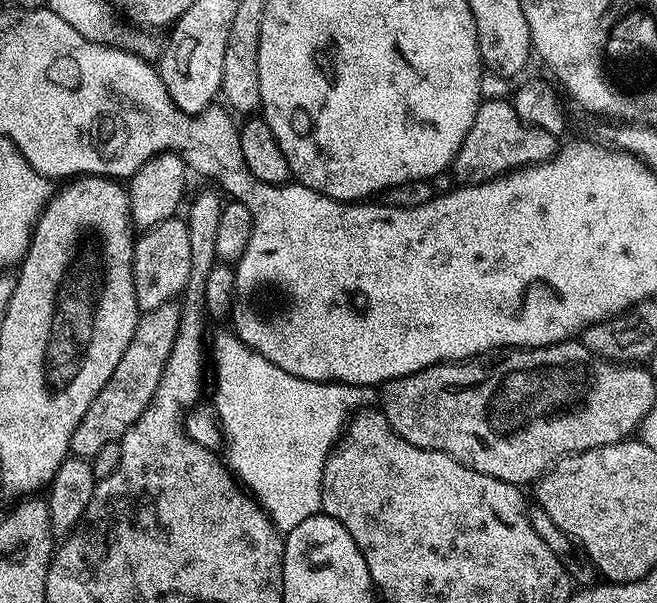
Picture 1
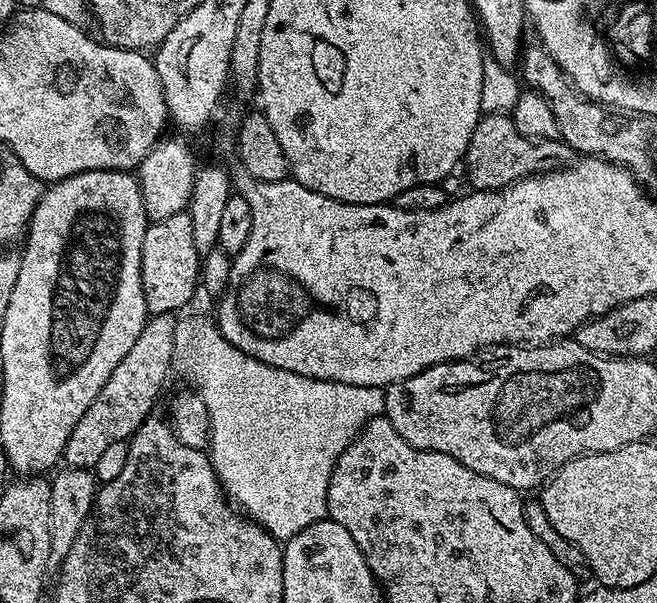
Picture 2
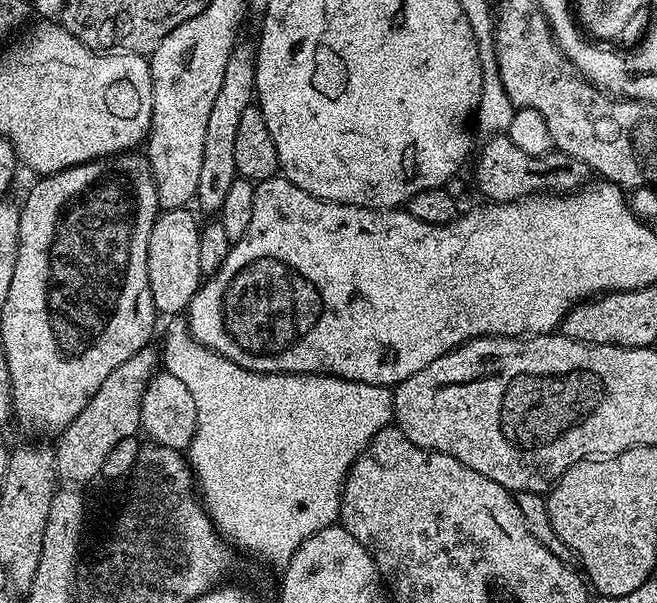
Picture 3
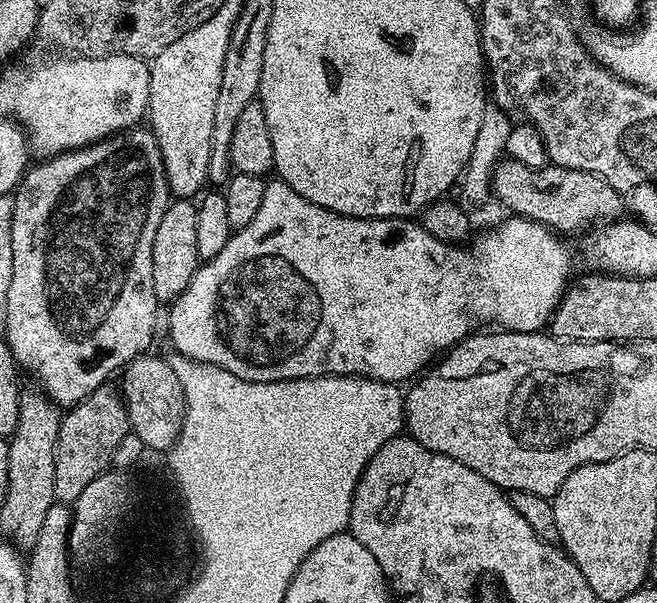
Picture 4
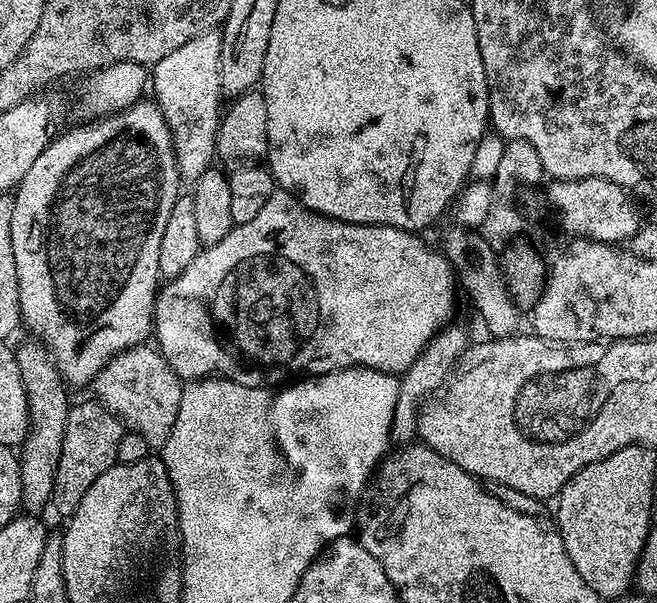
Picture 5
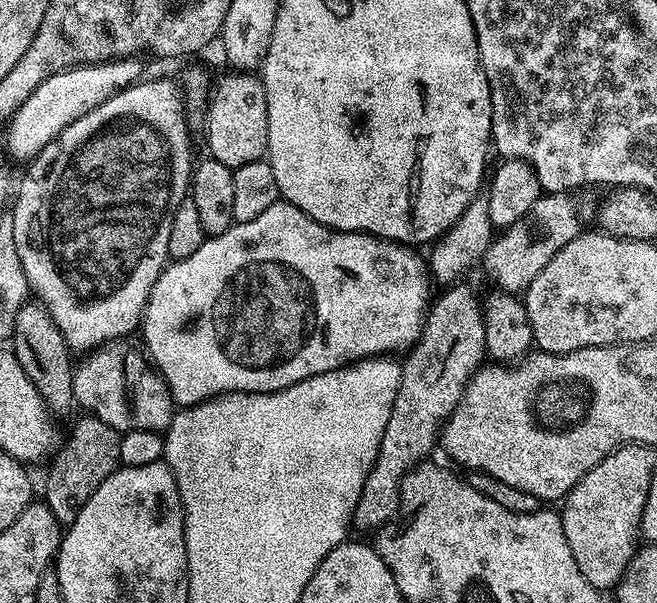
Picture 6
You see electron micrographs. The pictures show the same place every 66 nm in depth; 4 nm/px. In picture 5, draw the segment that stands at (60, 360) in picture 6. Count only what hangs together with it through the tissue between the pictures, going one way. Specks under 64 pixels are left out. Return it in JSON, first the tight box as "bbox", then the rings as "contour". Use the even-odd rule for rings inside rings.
{"bbox":[15,338,70,514],"contour":[[[28,338],[21,348],[15,349],[15,353],[28,403],[28,433],[18,448],[22,482],[21,501],[29,513],[36,514],[43,504],[47,505],[52,499],[58,458],[62,454],[62,438],[66,434],[66,418],[70,407],[69,389],[60,377],[54,358],[39,339]]]}

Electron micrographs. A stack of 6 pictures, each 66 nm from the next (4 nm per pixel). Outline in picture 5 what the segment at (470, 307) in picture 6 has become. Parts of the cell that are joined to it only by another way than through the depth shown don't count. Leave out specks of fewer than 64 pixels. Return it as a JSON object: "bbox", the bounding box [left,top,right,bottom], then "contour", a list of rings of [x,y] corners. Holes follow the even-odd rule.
{"bbox":[392,322,470,442],"contour":[[[452,322],[441,328],[435,338],[424,347],[420,357],[400,376],[398,406],[394,406],[394,422],[392,423],[393,441],[412,442],[417,439],[416,421],[424,401],[433,394],[439,393],[447,385],[450,377],[455,373],[460,357],[470,347],[467,330],[456,323]]]}

